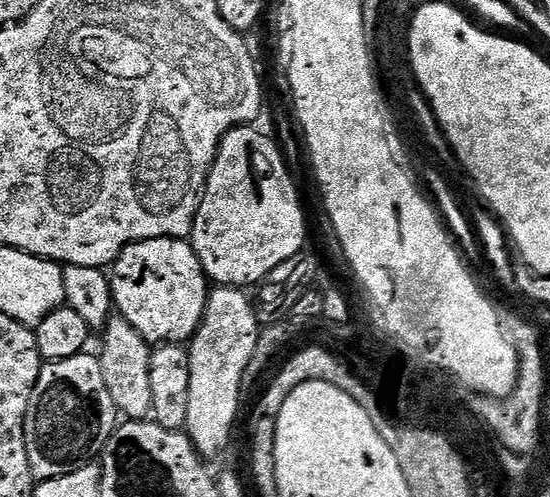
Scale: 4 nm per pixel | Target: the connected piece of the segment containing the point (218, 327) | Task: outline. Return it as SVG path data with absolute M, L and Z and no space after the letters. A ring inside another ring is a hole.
M215 286L208 291L203 321L189 341L189 418L185 429L204 458L217 455L231 440L239 416L239 395L245 392L243 375L253 350L257 350L260 331L252 297L244 289Z

